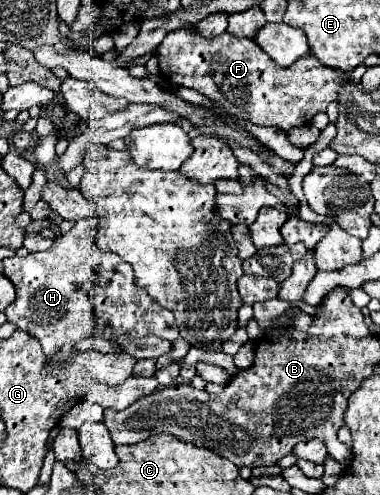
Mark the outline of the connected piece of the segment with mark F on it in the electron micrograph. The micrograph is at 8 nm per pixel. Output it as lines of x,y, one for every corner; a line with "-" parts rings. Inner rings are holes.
187,24
179,30
169,32
163,42
155,48
155,58
159,60
161,76
167,78
175,86
193,88
207,98
221,104
229,114
249,120
261,126
275,126
279,130
289,130
293,126
305,126
313,120
317,112
325,112
327,104
339,98
339,90
345,86
343,70
323,66
313,54
299,58
293,66
281,68
275,64
251,38
237,38
227,32
219,34
217,38
203,38
193,24

